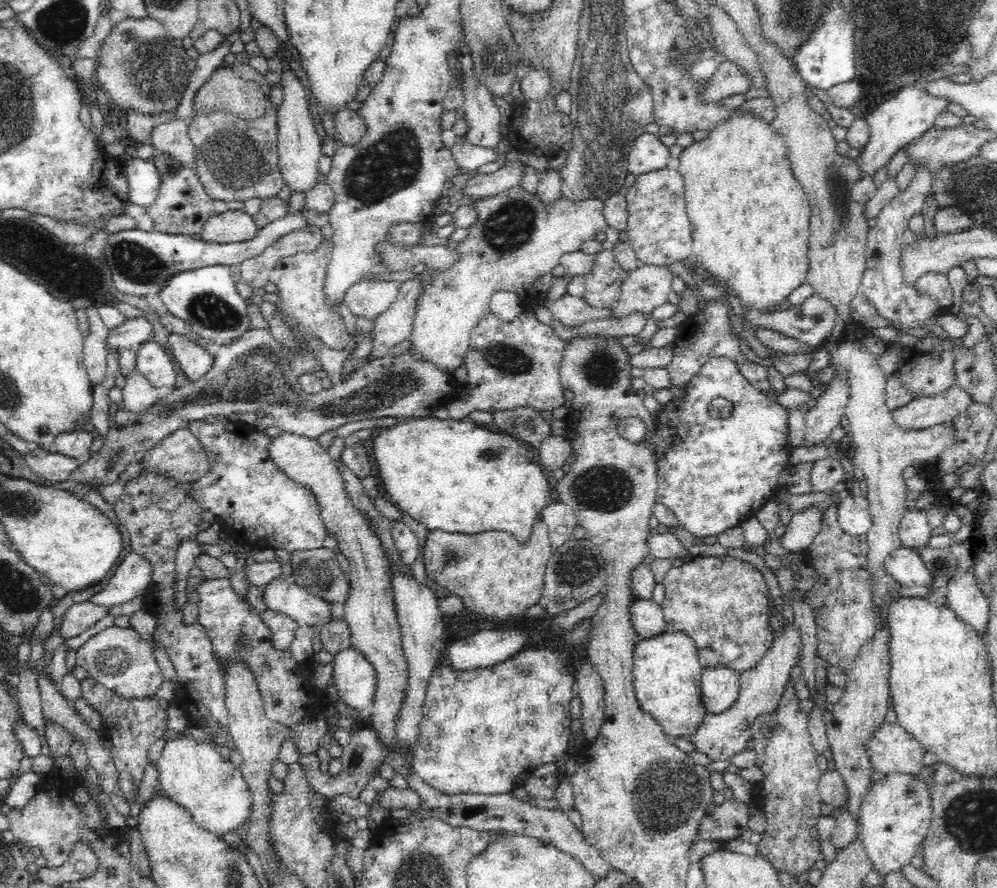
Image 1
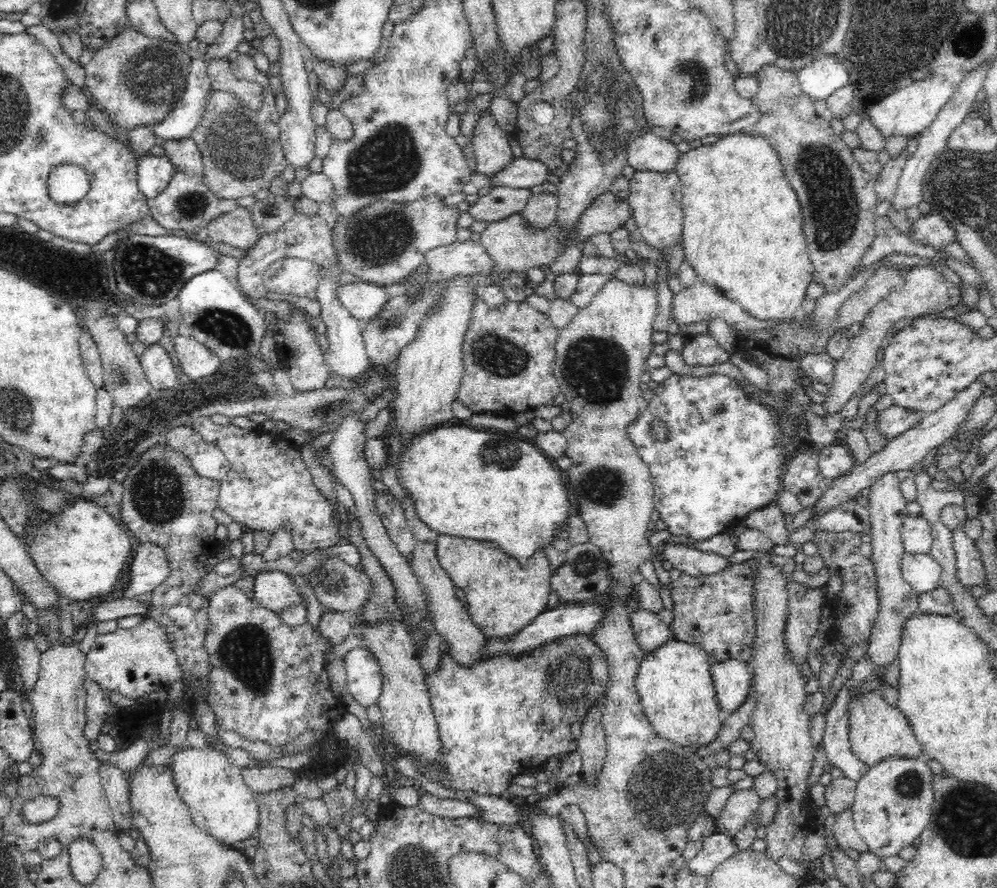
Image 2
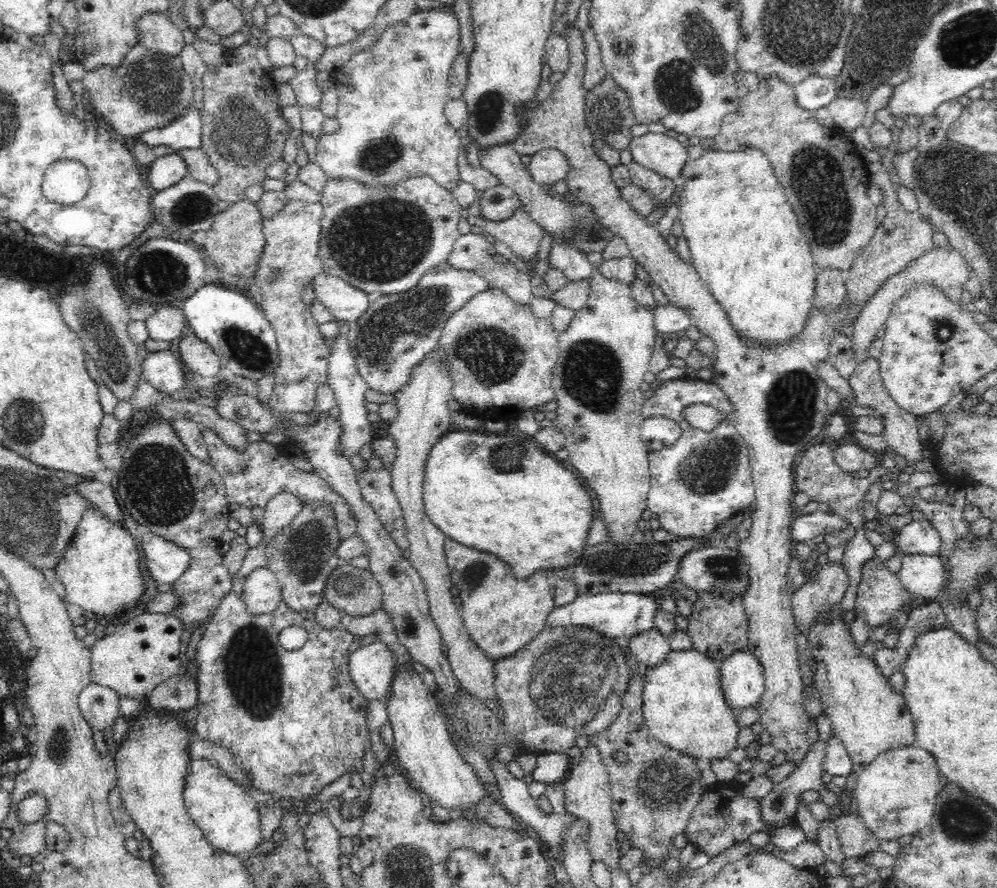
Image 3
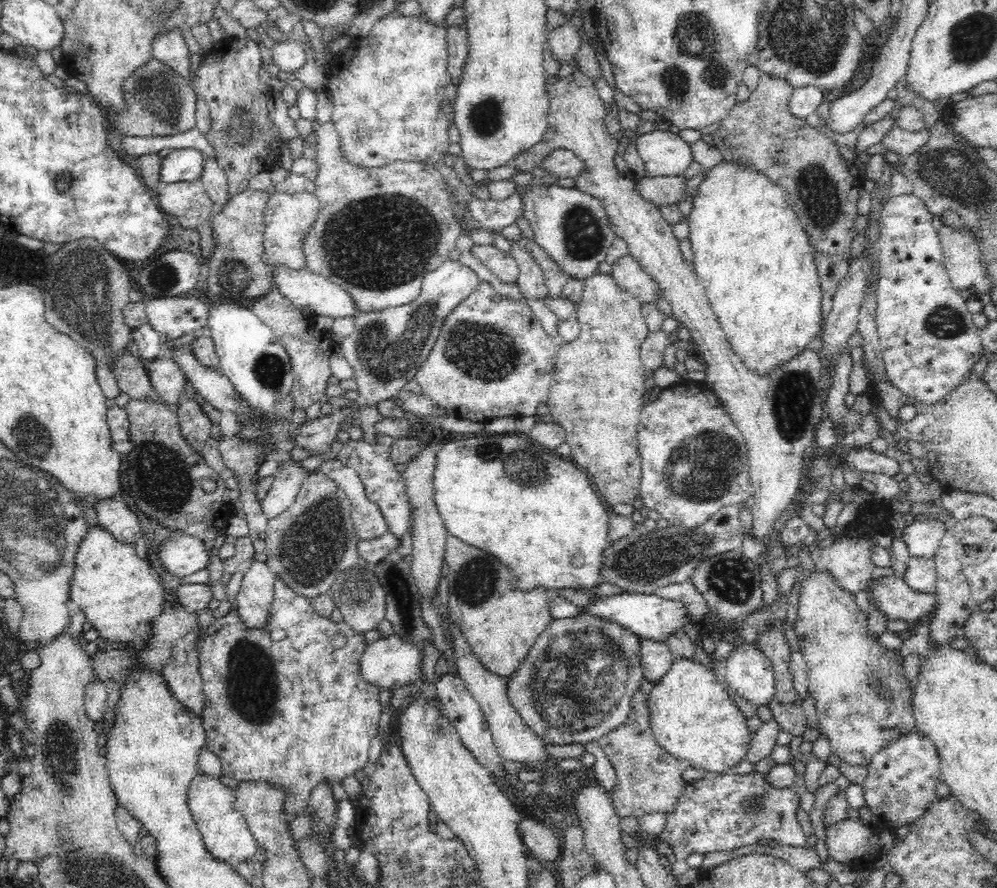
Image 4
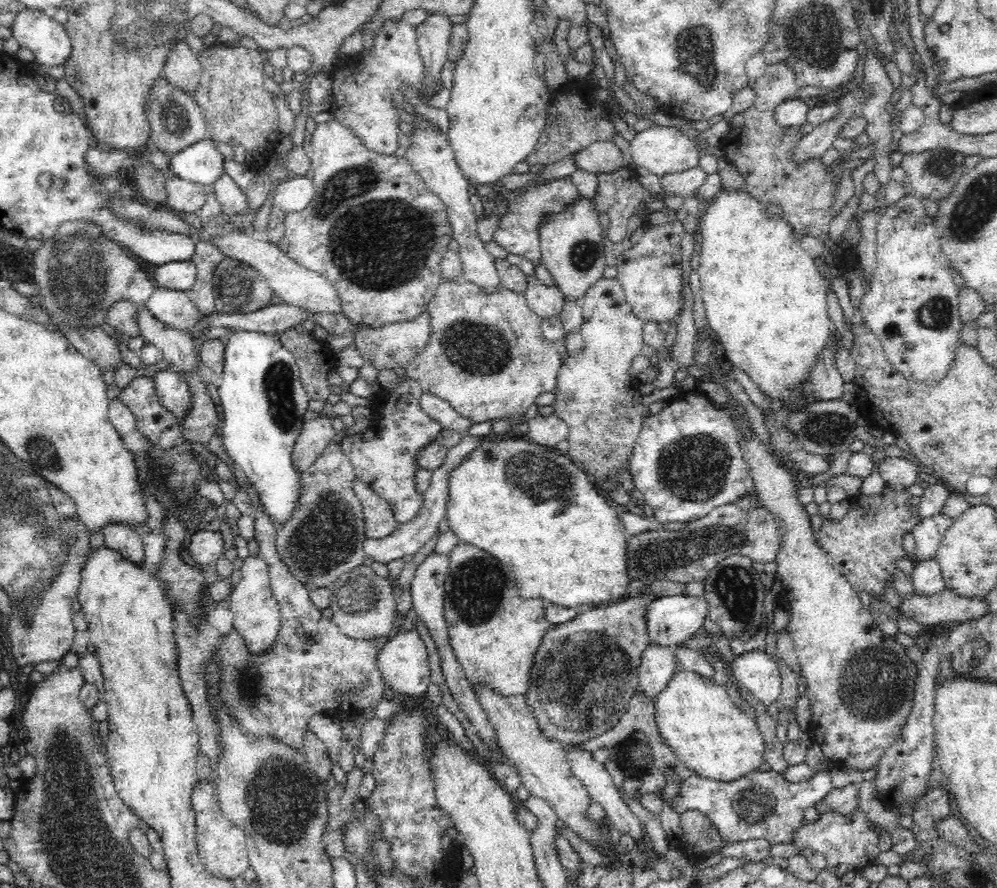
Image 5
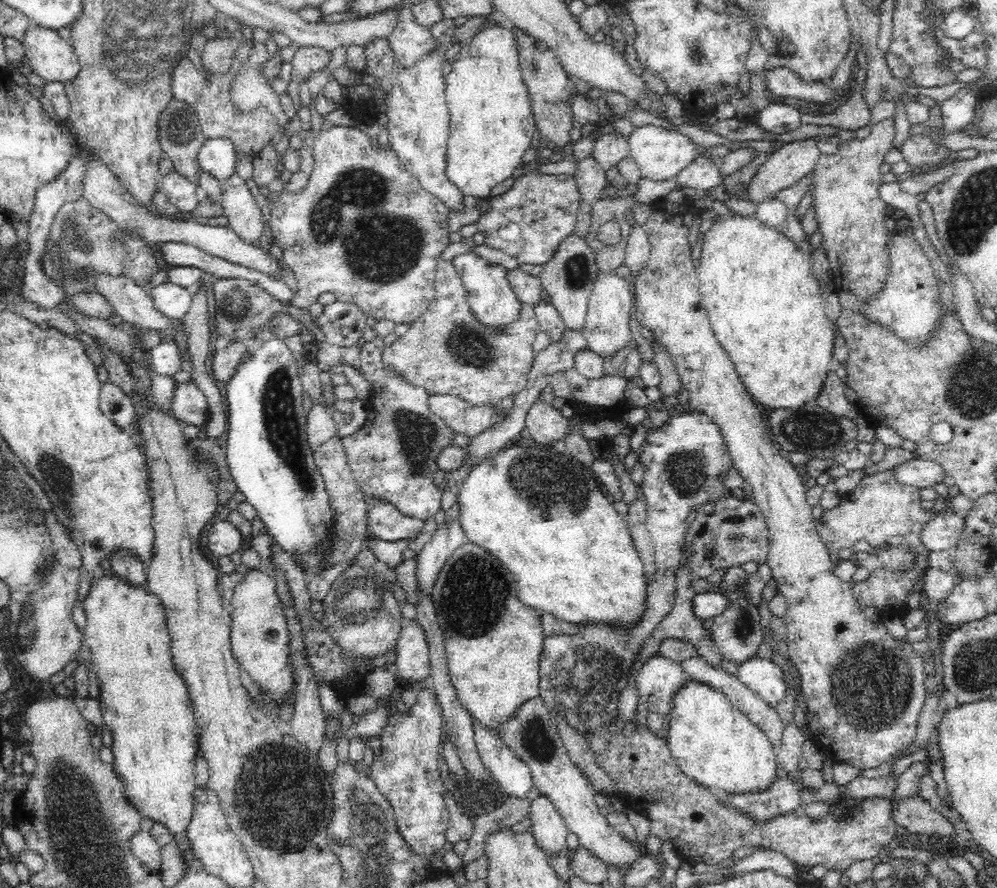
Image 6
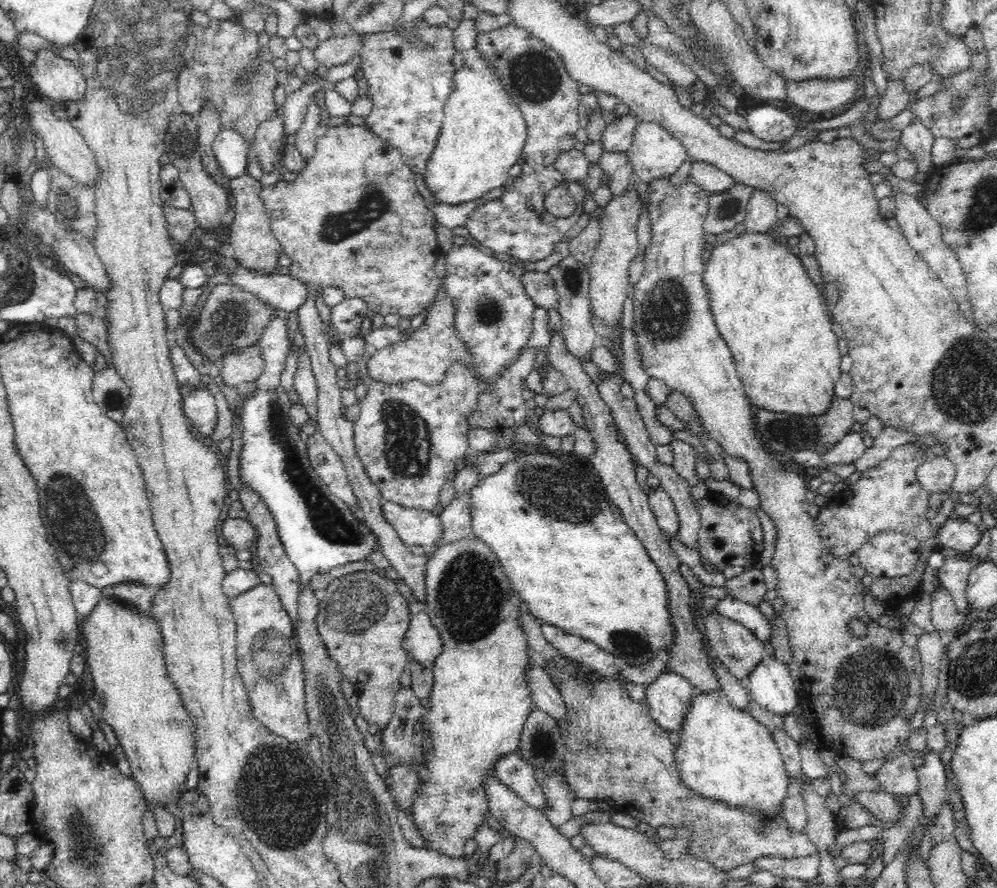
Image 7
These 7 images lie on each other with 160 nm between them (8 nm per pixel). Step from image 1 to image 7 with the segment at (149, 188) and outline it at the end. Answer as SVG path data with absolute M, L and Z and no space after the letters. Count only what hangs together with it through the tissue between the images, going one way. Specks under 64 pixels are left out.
M224 129L212 143L212 150L224 177L236 179L247 172L247 156L252 146L236 129Z

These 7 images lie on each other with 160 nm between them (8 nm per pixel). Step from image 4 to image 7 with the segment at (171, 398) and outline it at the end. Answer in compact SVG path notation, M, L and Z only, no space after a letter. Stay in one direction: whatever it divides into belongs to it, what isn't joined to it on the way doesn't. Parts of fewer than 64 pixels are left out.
M194 390L183 396L182 405L190 426L200 431L204 437L211 437L218 417L214 396L206 390Z

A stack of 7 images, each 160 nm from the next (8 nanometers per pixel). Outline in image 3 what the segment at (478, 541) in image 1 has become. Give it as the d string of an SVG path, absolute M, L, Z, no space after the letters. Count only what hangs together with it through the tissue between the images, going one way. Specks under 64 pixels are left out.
M448 537L444 545L453 586L460 590L460 612L477 648L492 662L520 652L545 628L554 606L550 593L551 575L540 570L527 579L516 578L512 567L489 552L464 546Z

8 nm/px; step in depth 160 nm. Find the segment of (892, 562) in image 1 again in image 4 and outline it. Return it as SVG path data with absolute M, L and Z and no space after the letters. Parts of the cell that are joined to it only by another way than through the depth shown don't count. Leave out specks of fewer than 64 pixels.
M911 557L903 579L916 592L935 594L938 580L935 559Z

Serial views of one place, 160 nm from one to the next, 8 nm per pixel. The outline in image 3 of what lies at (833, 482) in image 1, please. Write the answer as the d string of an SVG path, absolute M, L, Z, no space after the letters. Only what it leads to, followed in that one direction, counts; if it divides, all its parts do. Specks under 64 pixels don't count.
M860 444L843 445L834 450L834 464L844 473L856 474L858 470L872 468L880 465L878 453L866 450Z

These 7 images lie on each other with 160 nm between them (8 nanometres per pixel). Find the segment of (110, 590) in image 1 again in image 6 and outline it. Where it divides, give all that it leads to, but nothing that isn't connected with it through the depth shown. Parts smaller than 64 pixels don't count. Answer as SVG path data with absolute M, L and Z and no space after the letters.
M217 520L209 529L206 544L214 556L229 556L247 546L247 539L229 521Z

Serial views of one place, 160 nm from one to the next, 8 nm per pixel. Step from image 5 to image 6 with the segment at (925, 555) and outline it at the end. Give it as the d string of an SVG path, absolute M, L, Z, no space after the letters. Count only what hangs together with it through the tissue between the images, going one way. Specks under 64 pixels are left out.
M935 515L923 526L920 538L929 552L950 550L955 547L963 535L965 524L962 515Z

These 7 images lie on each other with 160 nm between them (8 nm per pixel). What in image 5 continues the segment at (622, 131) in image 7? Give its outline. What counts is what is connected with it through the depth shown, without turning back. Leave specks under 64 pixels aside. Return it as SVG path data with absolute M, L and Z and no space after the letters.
M594 142L575 153L576 167L590 173L623 171L622 151L614 142Z

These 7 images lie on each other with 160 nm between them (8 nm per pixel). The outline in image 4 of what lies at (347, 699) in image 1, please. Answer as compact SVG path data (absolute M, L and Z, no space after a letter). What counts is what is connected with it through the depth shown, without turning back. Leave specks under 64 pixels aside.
M395 634L387 637L382 636L381 639L372 642L364 650L360 659L360 672L362 672L364 680L371 681L372 684L382 688L382 690L394 690L405 684L416 684L422 695L429 700L434 700L437 699L437 688L434 680L422 682L422 679L420 679L420 656L422 654L423 650L420 649L420 646L404 641L402 636L396 636Z

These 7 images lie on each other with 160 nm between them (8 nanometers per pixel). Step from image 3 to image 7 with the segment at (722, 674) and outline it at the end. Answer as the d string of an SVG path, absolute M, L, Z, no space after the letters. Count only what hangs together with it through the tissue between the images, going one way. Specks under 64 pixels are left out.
M775 657L762 659L758 666L747 676L751 698L762 708L785 716L790 714L802 698L802 687L799 687L788 667Z

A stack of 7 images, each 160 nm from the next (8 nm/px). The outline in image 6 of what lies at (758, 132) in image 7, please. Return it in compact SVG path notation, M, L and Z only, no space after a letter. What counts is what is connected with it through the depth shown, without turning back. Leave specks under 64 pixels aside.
M780 99L770 103L760 112L755 114L756 124L764 130L774 133L785 133L800 128L801 112L798 109L786 105Z

